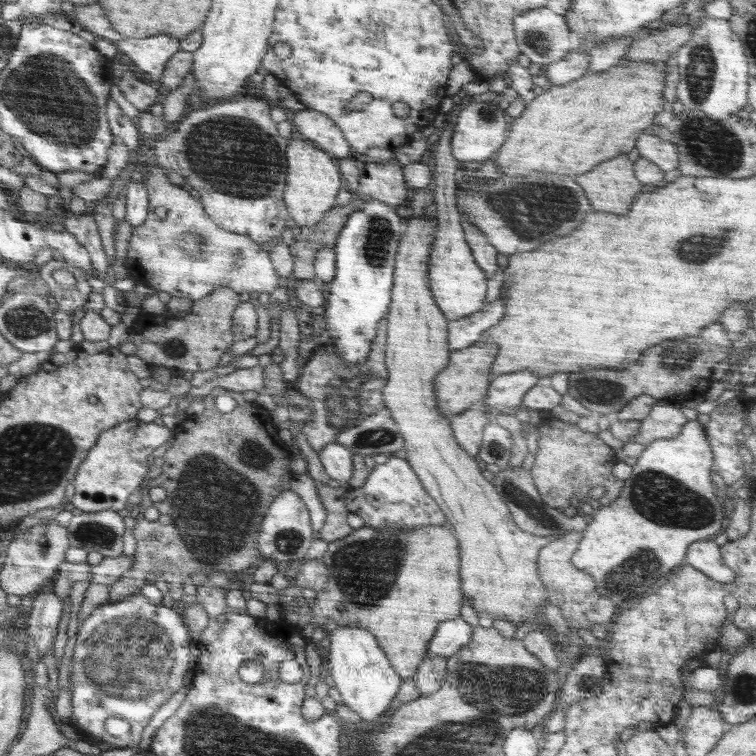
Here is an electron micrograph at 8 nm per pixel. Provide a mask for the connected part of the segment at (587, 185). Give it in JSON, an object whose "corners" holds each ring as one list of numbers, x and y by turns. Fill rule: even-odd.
{"corners":[[628,153,622,154,598,164,584,175,576,175,593,211,627,214,631,210,630,202,634,202,634,198,642,192,642,184,636,180,628,156],[602,200,610,204,600,204]]}

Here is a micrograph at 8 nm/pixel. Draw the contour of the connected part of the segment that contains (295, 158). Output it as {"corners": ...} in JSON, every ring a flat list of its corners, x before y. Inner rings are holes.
{"corners":[[297,134,291,138,288,156,290,171,285,191,286,209,290,212,290,219,296,223,296,229,314,227,334,208,338,192,347,189,346,180,342,179,337,158]]}

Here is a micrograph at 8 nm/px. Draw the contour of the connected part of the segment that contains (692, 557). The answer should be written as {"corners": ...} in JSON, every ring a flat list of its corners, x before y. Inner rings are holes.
{"corners":[[701,540,689,547,686,565,693,566,697,573,714,577,719,583,729,583,735,579,735,572,724,561,721,547,714,540]]}

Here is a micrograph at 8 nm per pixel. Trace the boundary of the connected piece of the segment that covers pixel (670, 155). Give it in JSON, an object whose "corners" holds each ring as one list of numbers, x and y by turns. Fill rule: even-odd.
{"corners":[[655,132,643,134,638,139,636,148,640,157,646,158,650,163,656,164,662,171,678,169,678,150,672,142,658,138]]}

